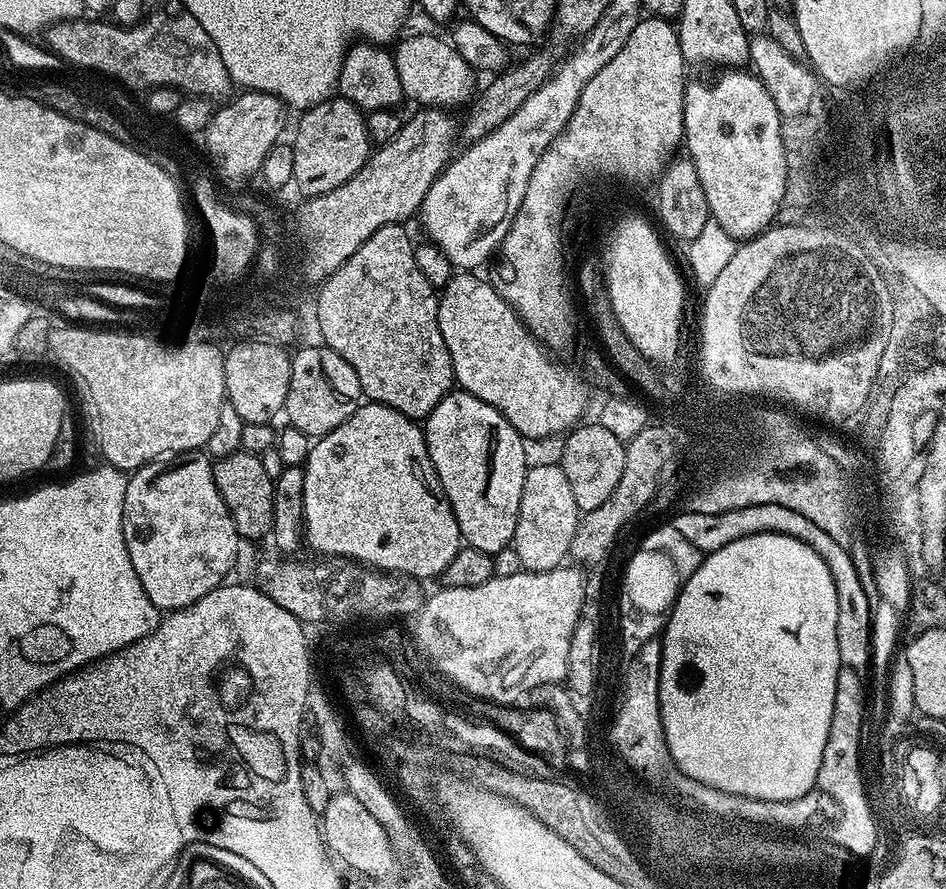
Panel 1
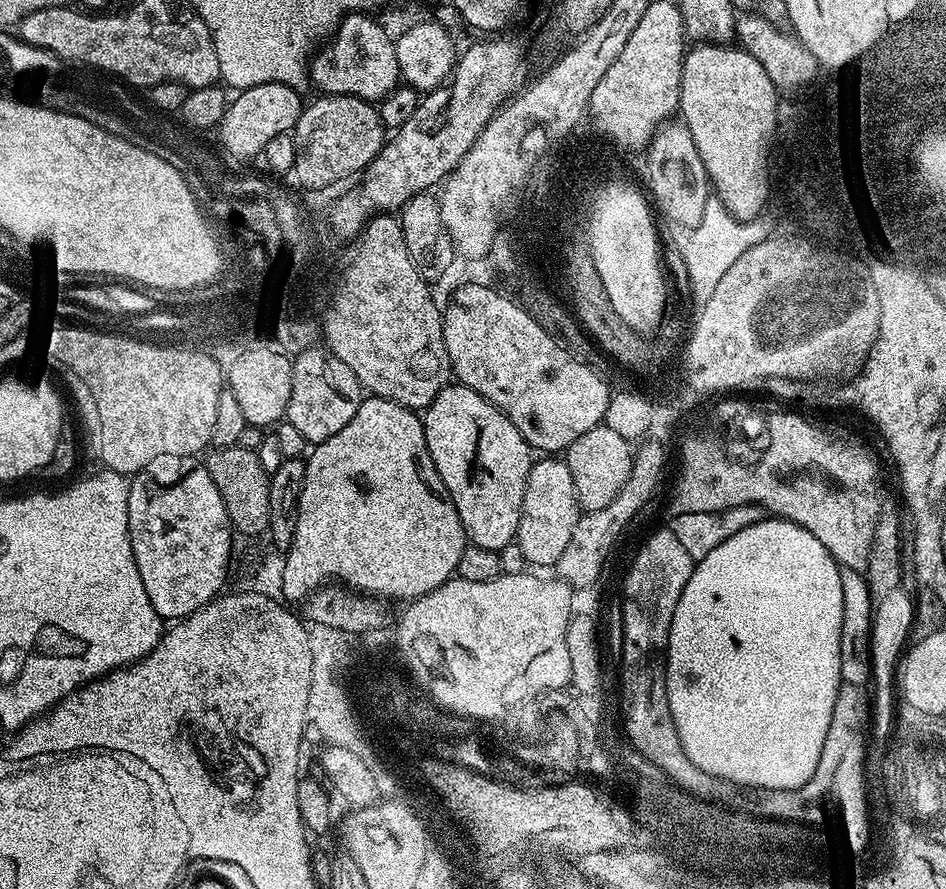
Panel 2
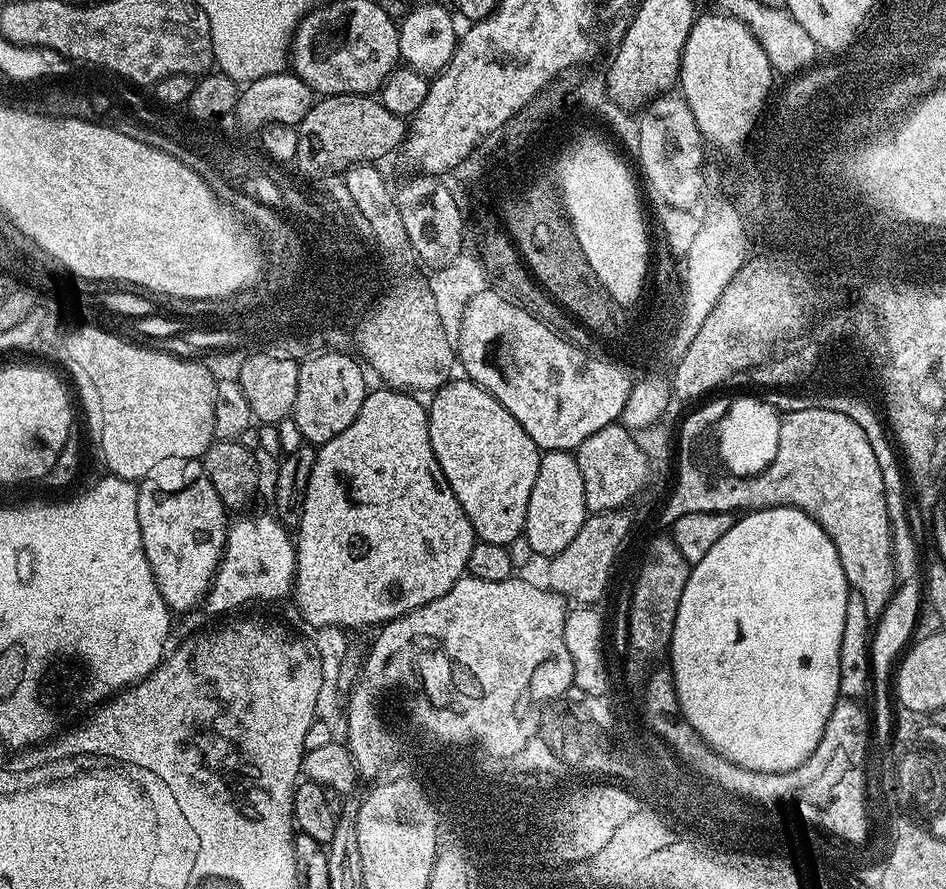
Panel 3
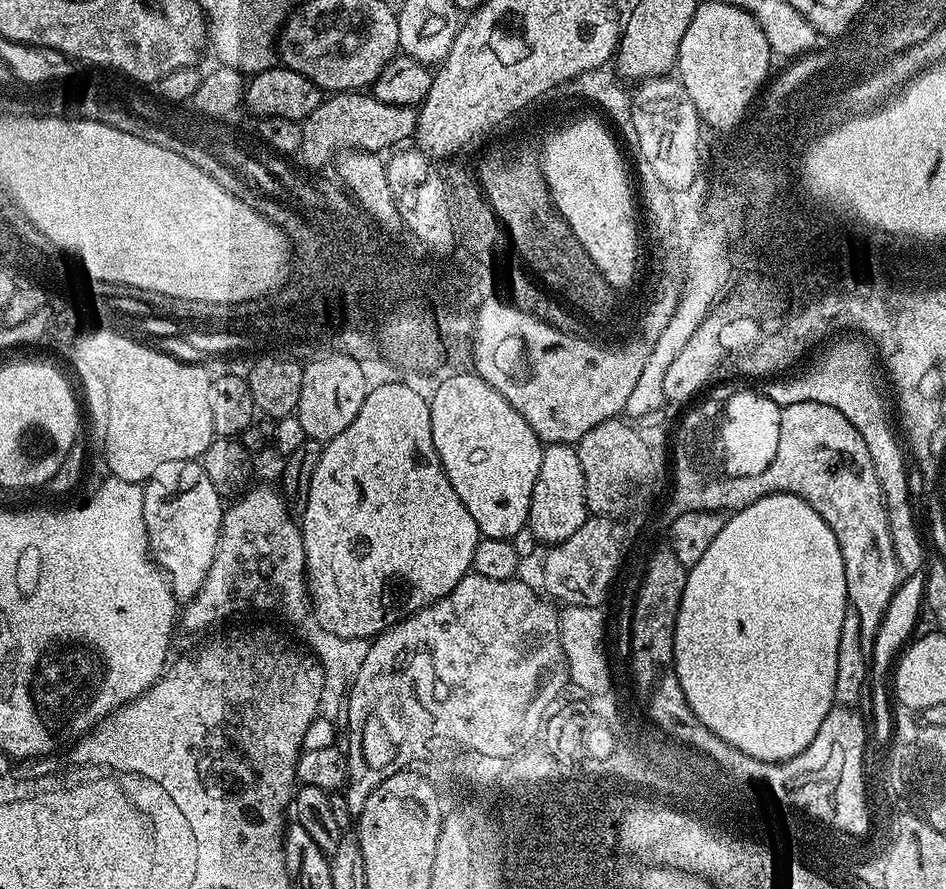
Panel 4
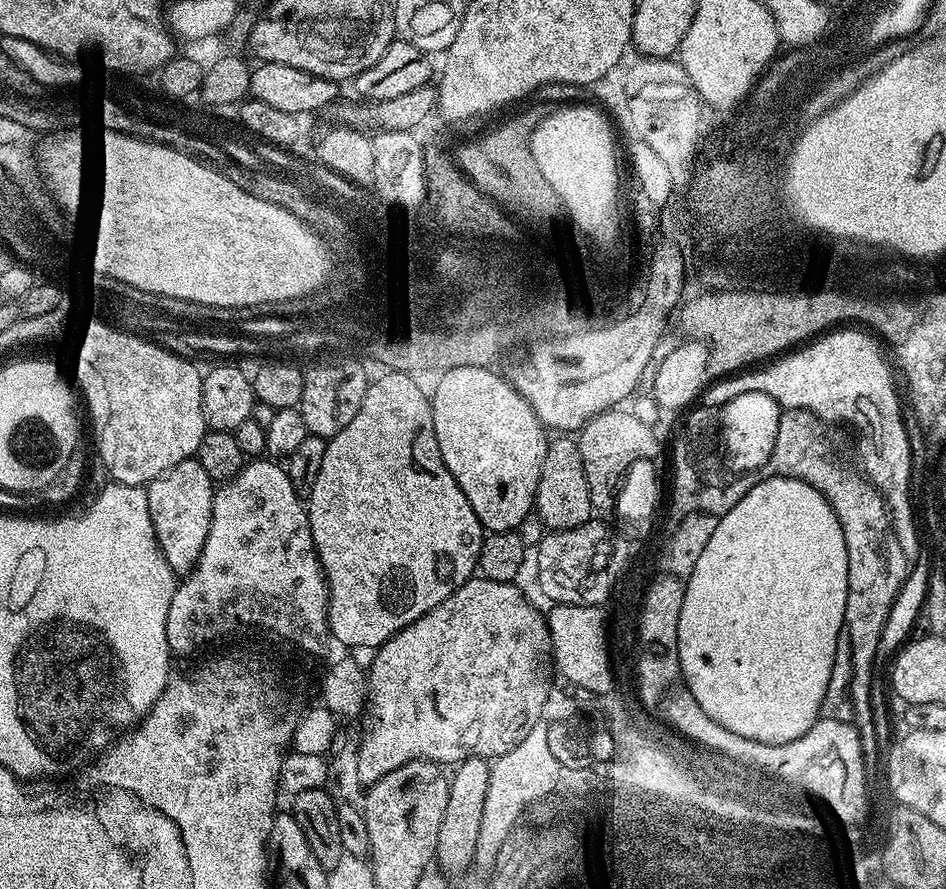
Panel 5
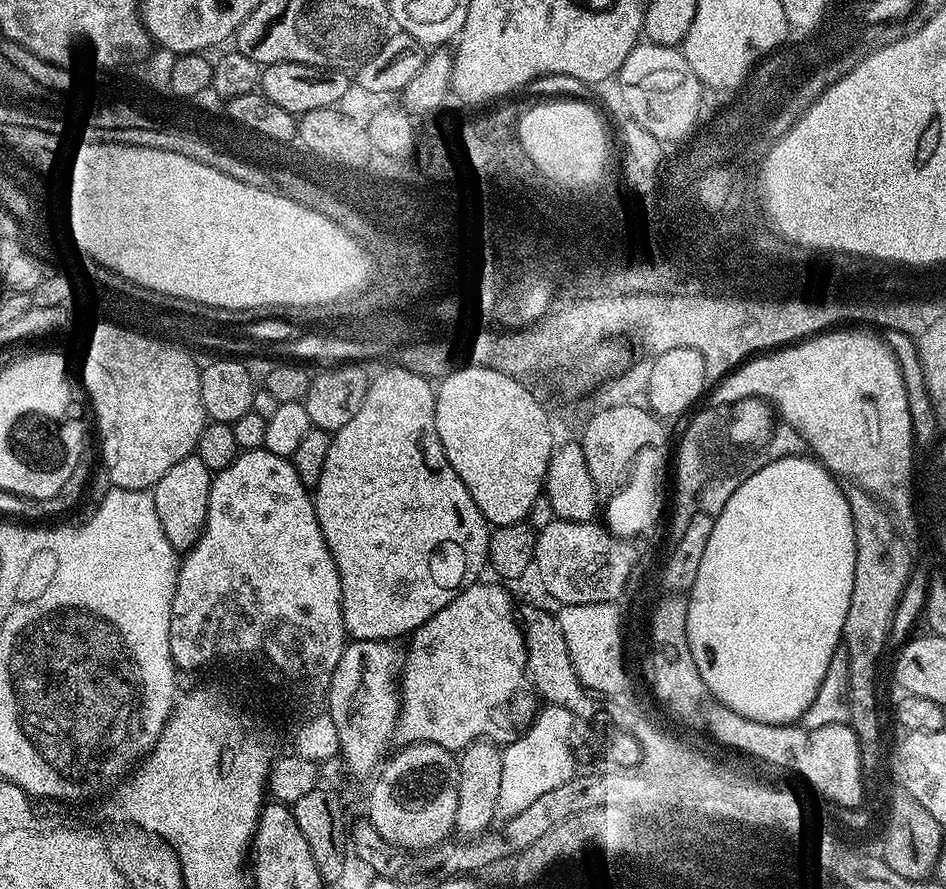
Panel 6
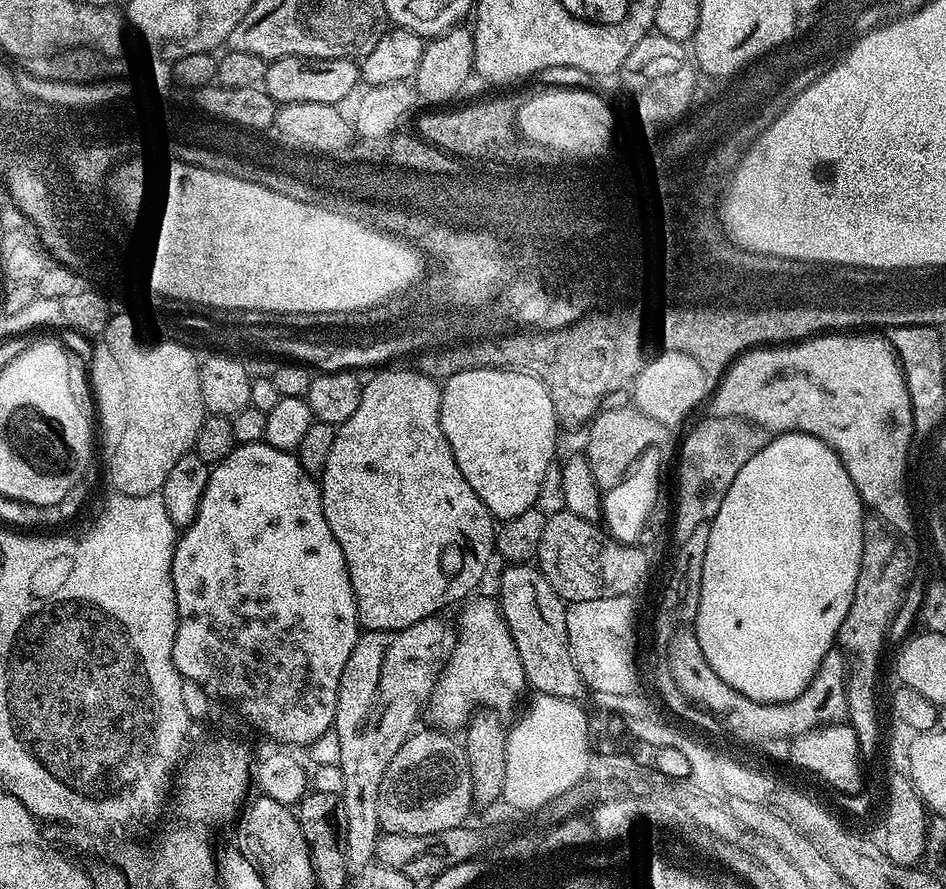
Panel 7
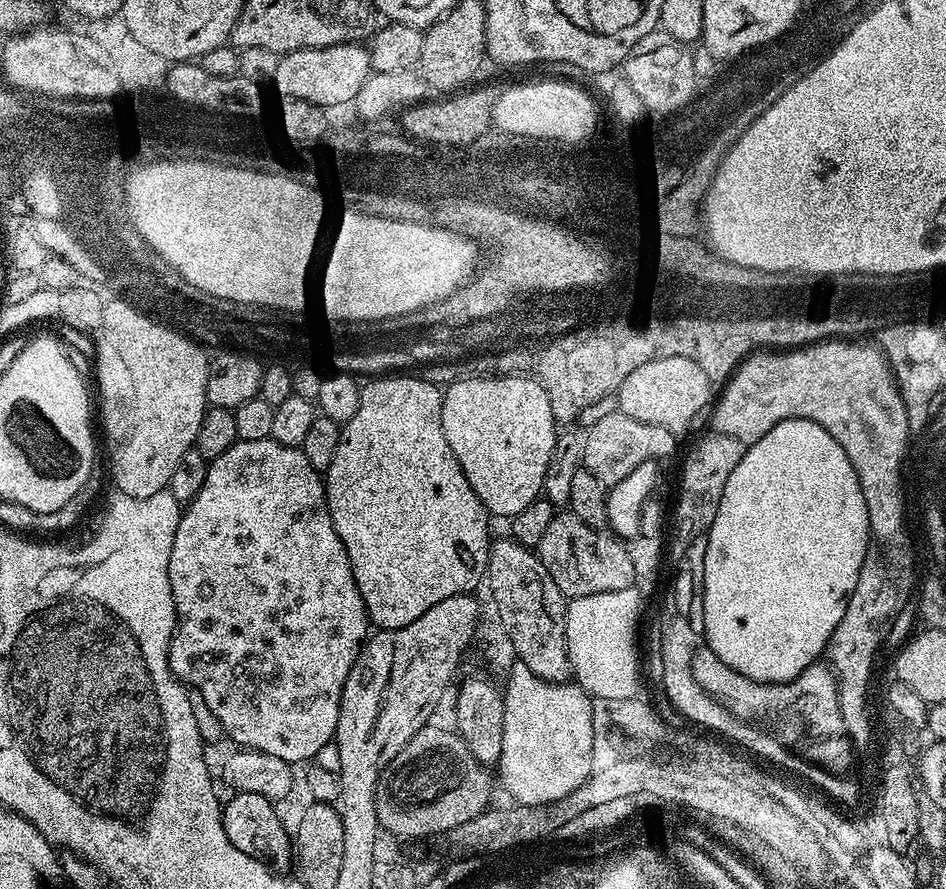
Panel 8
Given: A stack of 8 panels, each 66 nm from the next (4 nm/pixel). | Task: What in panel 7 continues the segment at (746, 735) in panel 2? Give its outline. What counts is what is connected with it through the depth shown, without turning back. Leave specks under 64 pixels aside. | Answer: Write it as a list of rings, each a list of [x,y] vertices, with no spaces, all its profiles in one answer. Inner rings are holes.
[[[780,432],[773,435],[763,448],[750,458],[750,462],[746,462],[746,466],[742,466],[742,470],[738,470],[738,474],[734,478],[734,482],[730,486],[730,490],[726,490],[726,498],[722,498],[722,502],[718,506],[718,514],[713,518],[711,524],[708,525],[708,533],[710,534],[710,542],[706,542],[706,562],[702,564],[702,590],[701,596],[698,598],[698,608],[694,623],[695,634],[700,647],[701,654],[705,662],[708,664],[714,674],[729,685],[729,687],[742,693],[746,698],[750,698],[758,704],[784,704],[787,700],[798,698],[798,694],[802,694],[802,690],[806,690],[806,686],[814,678],[814,674],[818,670],[818,666],[828,660],[828,651],[837,643],[838,633],[842,622],[846,618],[846,614],[850,610],[850,602],[854,602],[854,586],[858,582],[858,570],[862,562],[862,546],[864,545],[864,530],[866,527],[866,509],[864,503],[860,500],[858,490],[854,486],[854,482],[850,482],[850,474],[846,470],[846,466],[842,466],[842,462],[838,458],[835,450],[827,445],[826,442],[820,440],[816,436],[808,433],[800,432]]]

